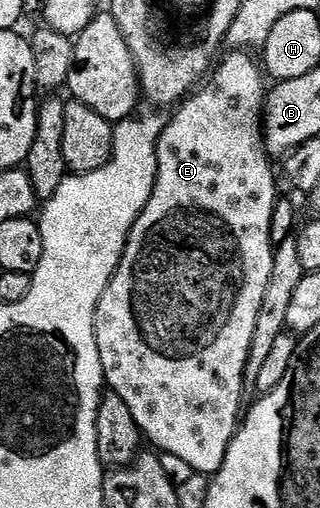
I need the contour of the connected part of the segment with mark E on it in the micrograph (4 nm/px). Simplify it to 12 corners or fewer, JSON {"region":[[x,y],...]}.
{"region":[[265,75],[178,104],[95,310],[150,446],[221,469],[273,273]]}

